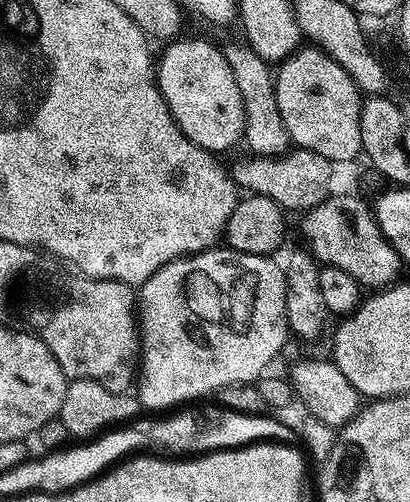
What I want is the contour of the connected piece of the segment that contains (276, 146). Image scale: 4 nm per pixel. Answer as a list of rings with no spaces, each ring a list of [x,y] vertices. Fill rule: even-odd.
[[[244,40],[233,42],[224,47],[227,64],[231,64],[231,72],[235,75],[235,84],[239,84],[239,96],[243,96],[243,112],[245,113],[244,145],[249,145],[254,155],[272,156],[283,154],[290,149],[287,124],[283,124],[283,112],[279,112],[275,70],[270,63],[263,60],[249,47]]]

